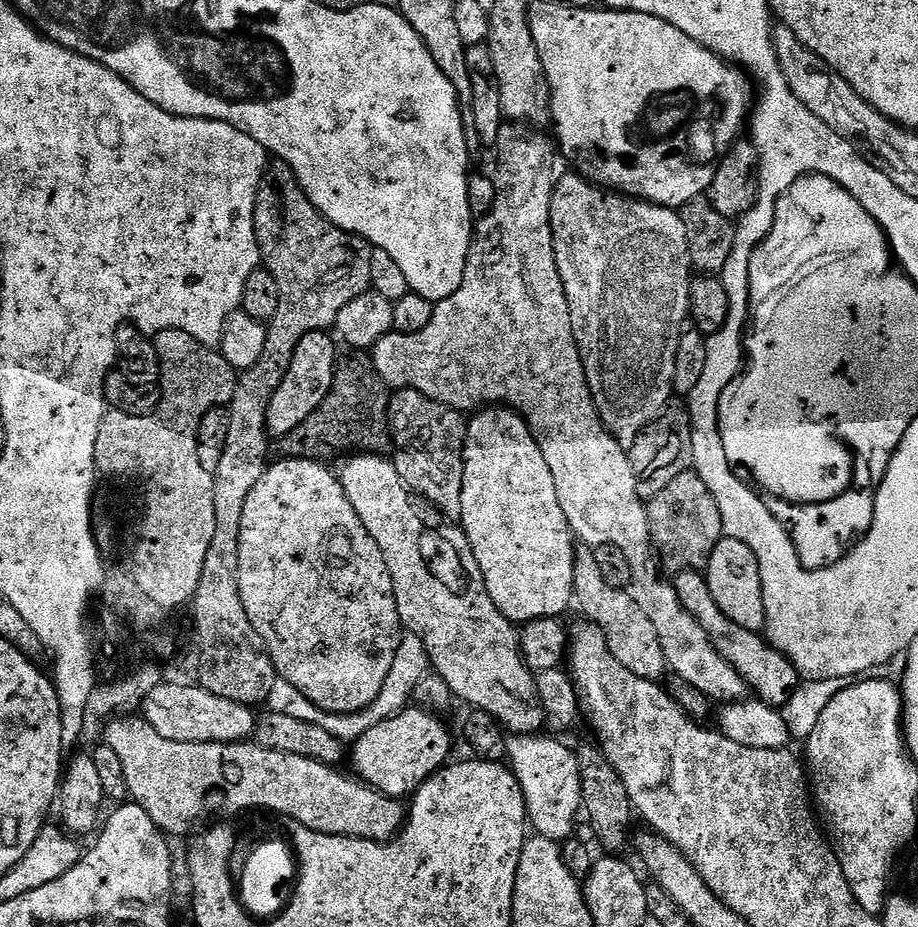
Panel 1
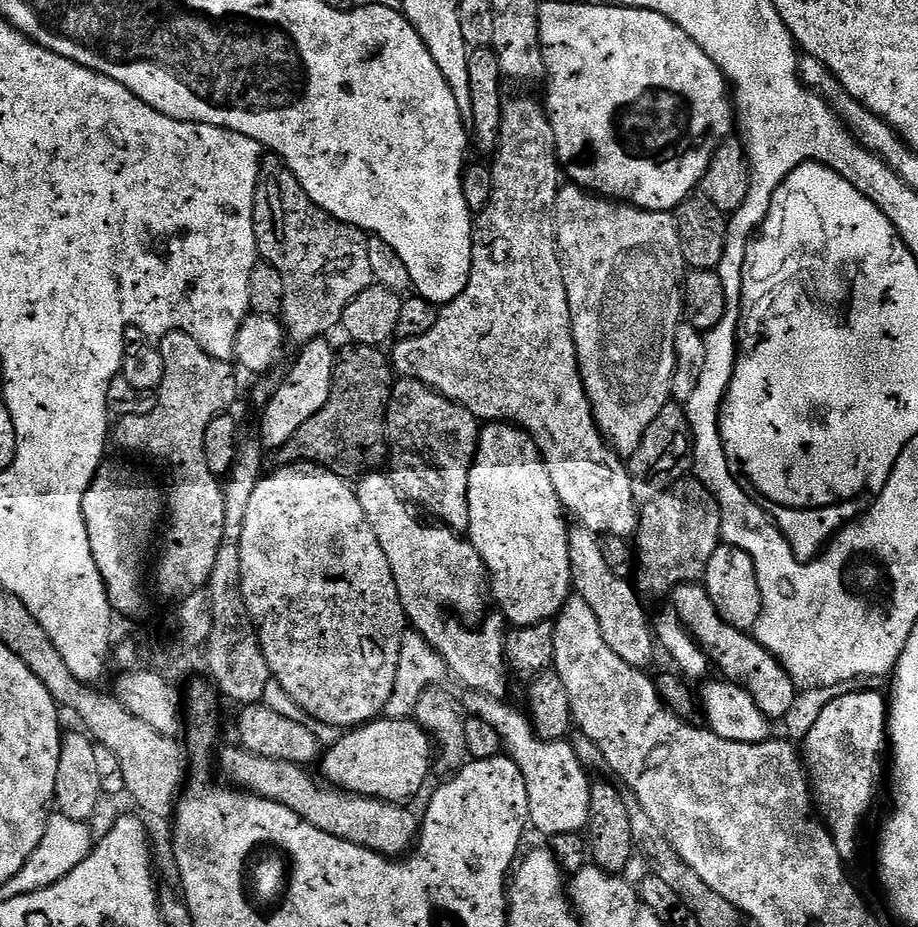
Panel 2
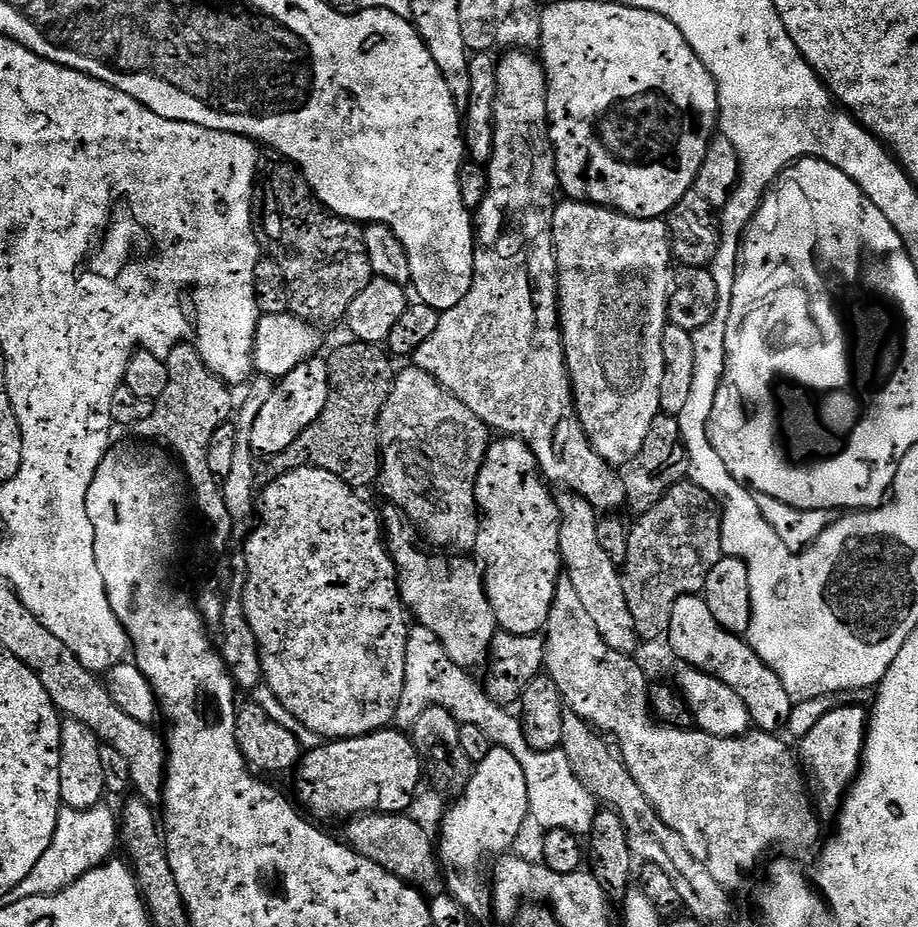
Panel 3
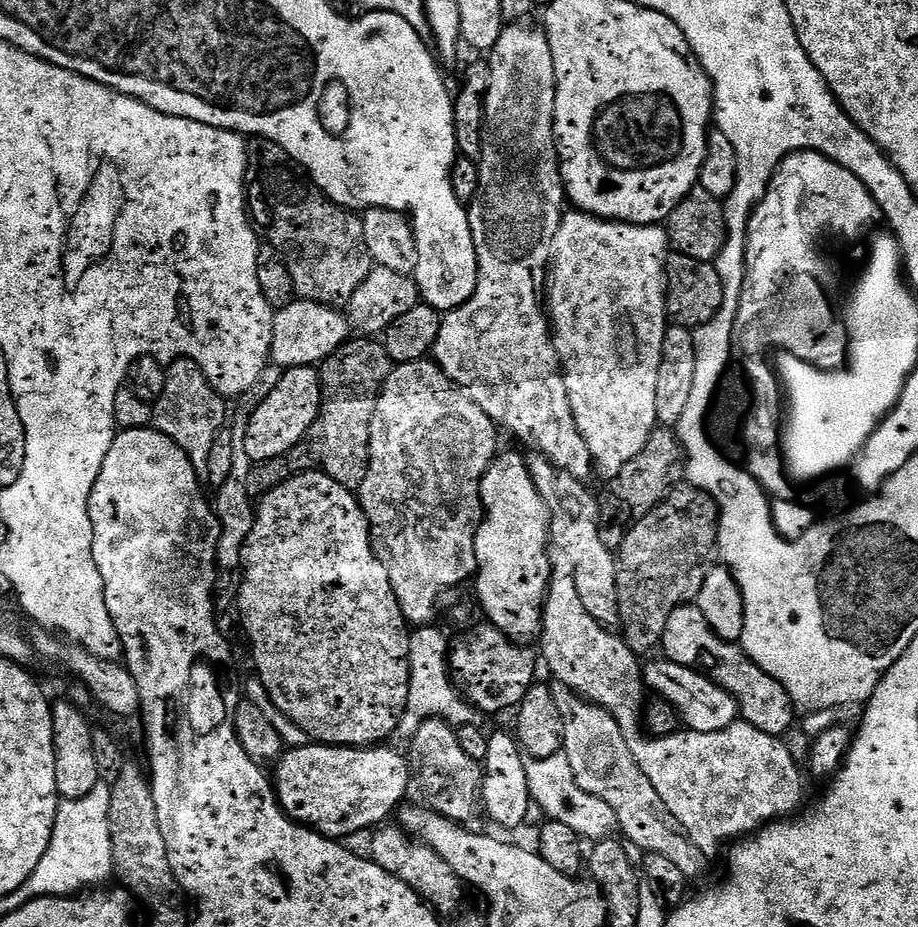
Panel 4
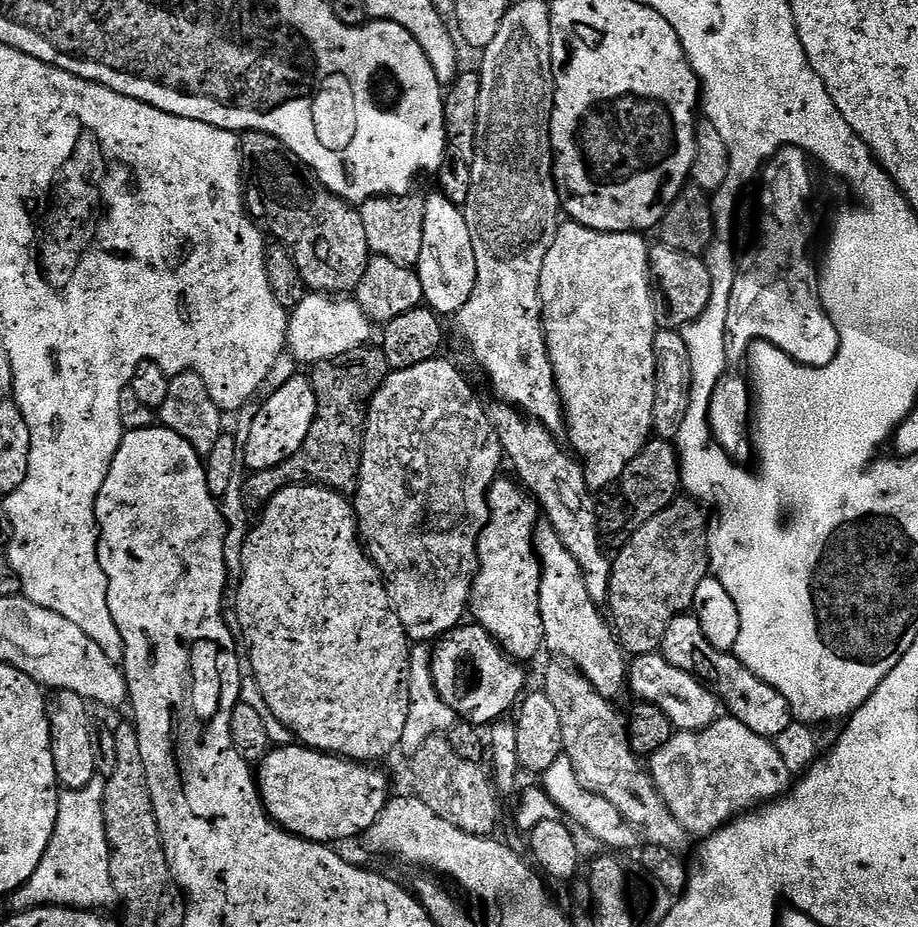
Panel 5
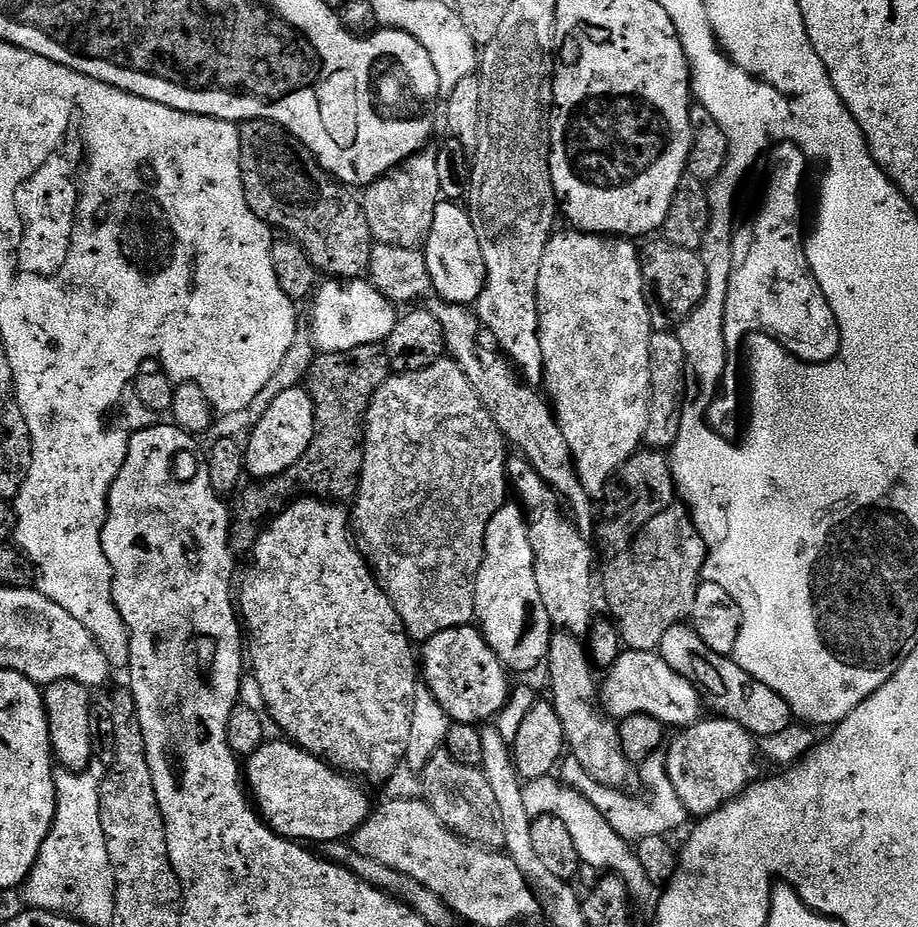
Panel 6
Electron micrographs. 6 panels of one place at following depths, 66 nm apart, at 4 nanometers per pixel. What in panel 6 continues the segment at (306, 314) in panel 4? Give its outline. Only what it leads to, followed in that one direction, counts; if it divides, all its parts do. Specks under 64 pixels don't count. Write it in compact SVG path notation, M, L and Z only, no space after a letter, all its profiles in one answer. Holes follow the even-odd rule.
M364 278L325 279L315 289L311 304L310 339L321 353L345 352L363 344L383 345L394 330L398 319L397 305L385 298L371 282Z

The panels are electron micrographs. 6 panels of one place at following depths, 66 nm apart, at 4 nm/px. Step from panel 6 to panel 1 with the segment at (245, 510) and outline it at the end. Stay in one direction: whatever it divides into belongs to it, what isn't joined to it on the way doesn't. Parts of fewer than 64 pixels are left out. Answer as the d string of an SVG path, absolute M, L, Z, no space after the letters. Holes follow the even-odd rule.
M341 363L337 367L336 376L332 379L322 406L318 406L318 410L314 410L314 414L310 414L302 426L279 437L279 455L283 459L332 462L335 456L384 454L388 447L393 447L388 418L390 389L376 371L367 363L364 364Z

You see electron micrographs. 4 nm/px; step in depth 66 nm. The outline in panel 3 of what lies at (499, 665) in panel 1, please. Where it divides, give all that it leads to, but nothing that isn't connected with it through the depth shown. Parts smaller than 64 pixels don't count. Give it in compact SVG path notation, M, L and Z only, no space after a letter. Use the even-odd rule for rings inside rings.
M388 506L385 509L382 512L382 524L386 529L386 547L388 555L396 564L396 579L405 609L419 624L434 630L436 637L446 646L452 661L461 668L472 670L475 664L484 664L492 651L492 640L498 625L488 601L488 592L484 588L481 565L464 554L427 556L422 549L416 548L416 525L399 508Z

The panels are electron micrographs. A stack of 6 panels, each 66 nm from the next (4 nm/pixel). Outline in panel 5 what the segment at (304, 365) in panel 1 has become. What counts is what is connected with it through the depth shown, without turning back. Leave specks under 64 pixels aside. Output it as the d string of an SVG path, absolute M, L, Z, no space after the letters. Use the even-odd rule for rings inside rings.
M303 374L293 376L255 411L256 416L242 440L242 464L249 473L286 462L306 442L306 434L310 434L310 426L316 417L316 395L311 379Z

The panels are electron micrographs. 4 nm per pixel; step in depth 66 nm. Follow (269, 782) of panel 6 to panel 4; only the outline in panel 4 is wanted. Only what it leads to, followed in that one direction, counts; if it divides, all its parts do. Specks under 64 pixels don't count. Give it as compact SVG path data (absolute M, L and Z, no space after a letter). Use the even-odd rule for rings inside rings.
M309 742L301 748L288 748L274 765L274 787L280 809L296 823L337 842L343 841L343 836L352 836L355 832L367 833L383 825L387 821L384 819L405 803L408 780L410 784L410 764L405 753L403 756L392 748L384 747L388 746L345 748L342 744Z

